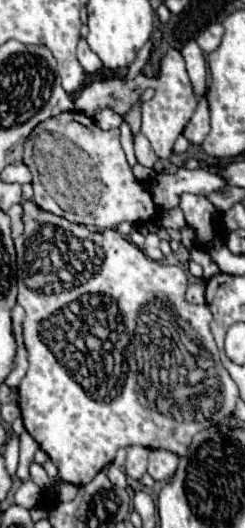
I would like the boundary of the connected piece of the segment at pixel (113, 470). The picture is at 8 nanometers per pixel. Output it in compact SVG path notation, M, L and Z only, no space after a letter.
M111 464L111 468L109 468L109 480L117 486L117 488L127 488L127 476L125 476L125 472L123 472L123 468L121 466L117 466L117 464Z

